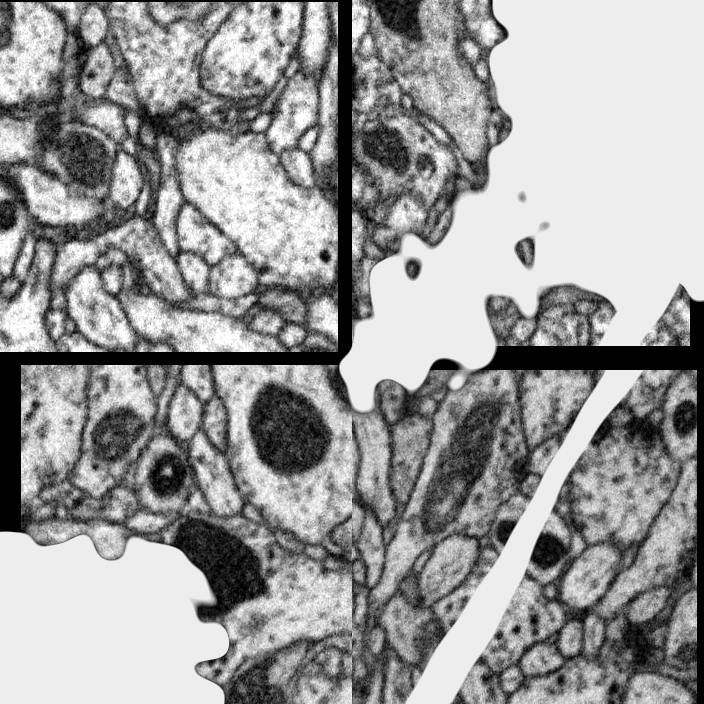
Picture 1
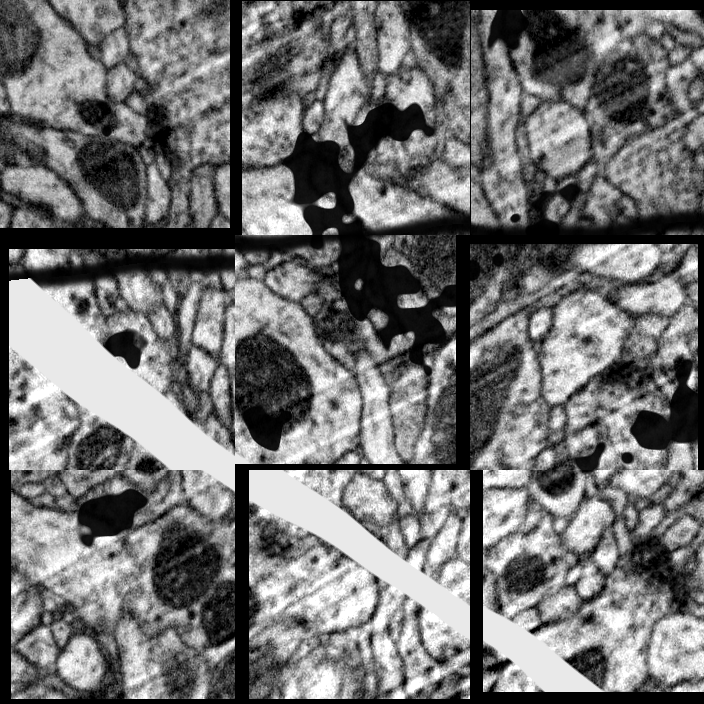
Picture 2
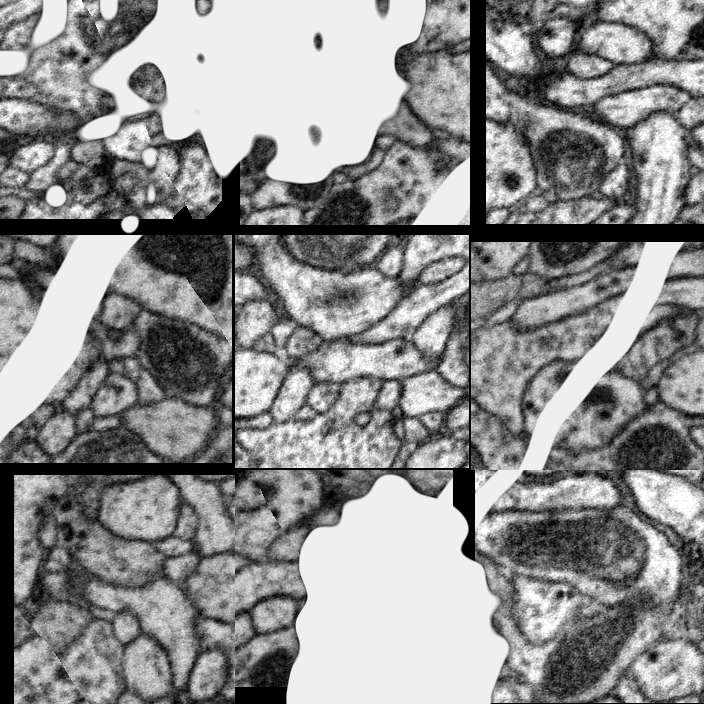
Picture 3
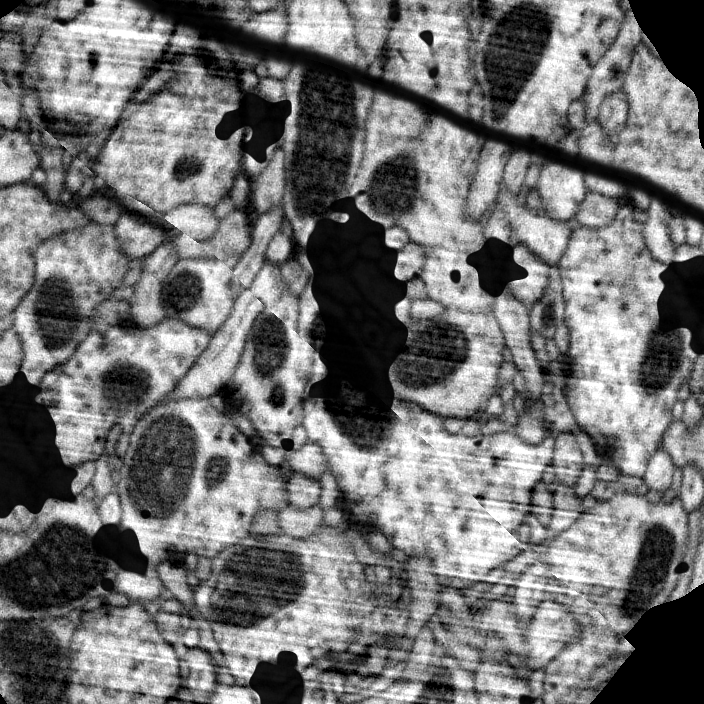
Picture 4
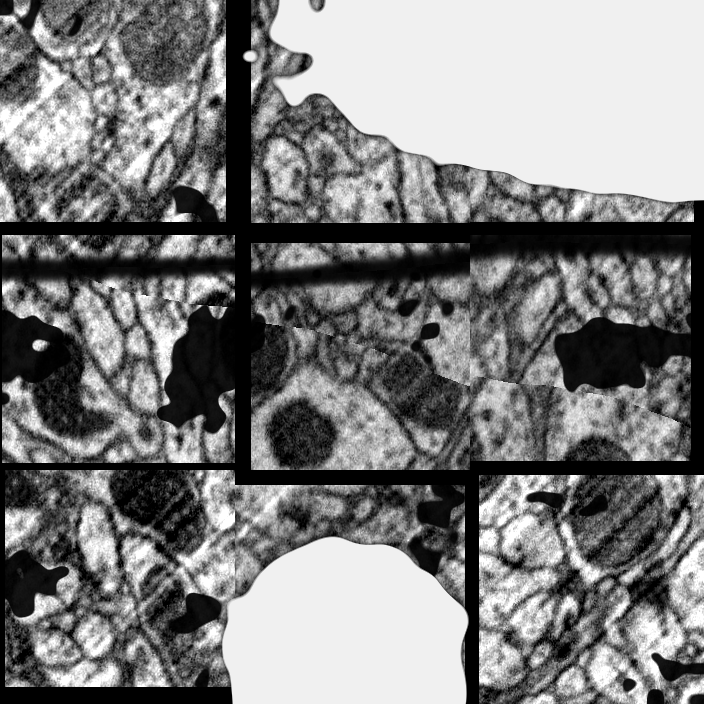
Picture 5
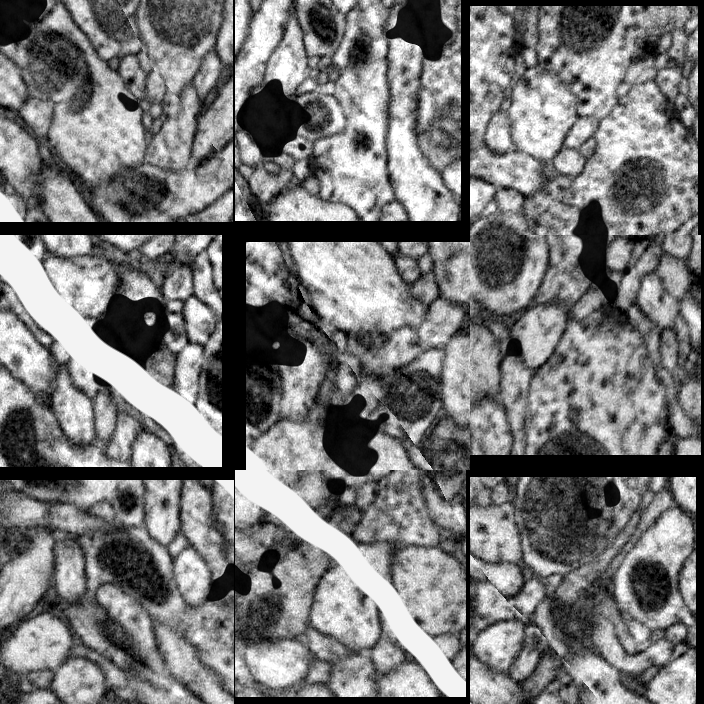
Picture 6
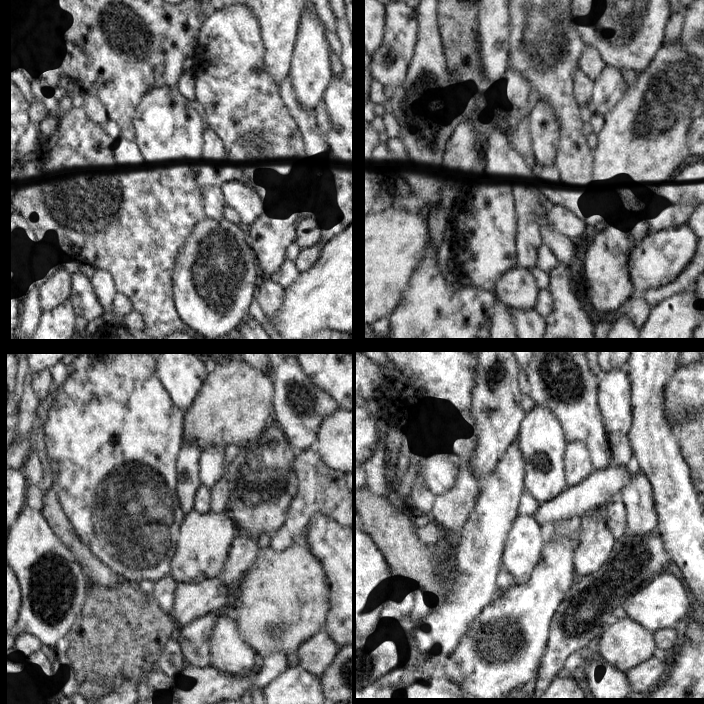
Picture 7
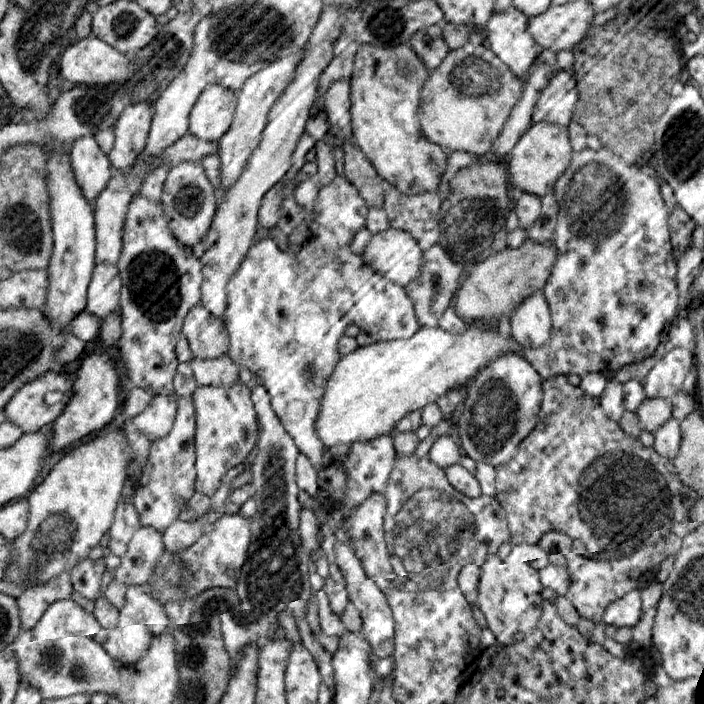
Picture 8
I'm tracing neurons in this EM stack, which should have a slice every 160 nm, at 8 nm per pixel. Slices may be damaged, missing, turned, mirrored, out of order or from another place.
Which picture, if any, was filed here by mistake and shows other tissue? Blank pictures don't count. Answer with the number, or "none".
4

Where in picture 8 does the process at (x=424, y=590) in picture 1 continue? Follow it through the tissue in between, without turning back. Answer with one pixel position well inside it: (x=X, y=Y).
(x=543, y=152)

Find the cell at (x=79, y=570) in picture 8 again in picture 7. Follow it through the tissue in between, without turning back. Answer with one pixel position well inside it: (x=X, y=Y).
(x=607, y=89)

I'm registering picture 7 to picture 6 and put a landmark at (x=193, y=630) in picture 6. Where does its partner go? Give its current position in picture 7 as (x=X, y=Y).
(x=514, y=587)

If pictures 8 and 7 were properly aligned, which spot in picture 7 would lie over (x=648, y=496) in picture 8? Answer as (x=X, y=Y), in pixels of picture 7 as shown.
(x=63, y=202)

